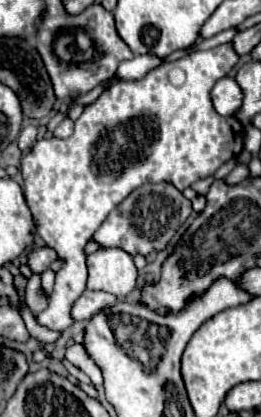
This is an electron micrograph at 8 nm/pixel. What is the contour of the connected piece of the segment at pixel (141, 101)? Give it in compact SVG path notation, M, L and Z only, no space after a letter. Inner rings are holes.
M226 42L212 50L196 50L174 62L164 62L138 82L116 82L84 108L70 138L42 138L22 158L20 172L24 178L24 196L36 232L46 246L54 248L58 256L64 258L62 270L56 272L56 284L48 298L48 308L36 318L42 326L62 332L74 324L70 310L86 290L88 278L86 254L82 248L106 220L110 210L134 188L146 182L172 182L178 190L184 190L196 180L212 176L224 162L242 152L244 126L234 116L220 116L210 100L212 86L224 78L236 62L238 54L234 52L232 42ZM176 70L184 74L182 82L176 78L172 80ZM132 116L154 120L158 124L158 138L136 156L134 162L124 160L120 170L98 174L92 164L96 138L100 138L100 132L110 130L120 122L128 122Z

